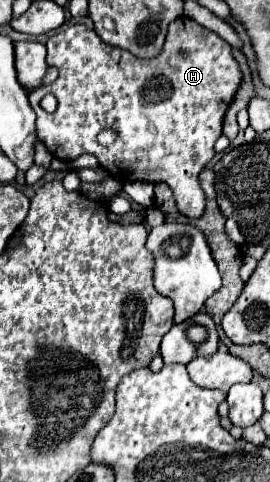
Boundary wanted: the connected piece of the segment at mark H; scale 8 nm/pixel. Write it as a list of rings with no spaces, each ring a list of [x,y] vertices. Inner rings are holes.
[[[178,18],[166,34],[166,44],[156,58],[142,60],[128,50],[110,46],[84,24],[68,26],[48,40],[48,66],[58,68],[60,76],[30,94],[30,106],[36,112],[38,138],[52,156],[72,162],[82,154],[96,156],[98,164],[120,184],[126,182],[166,182],[174,192],[178,210],[188,218],[200,218],[206,208],[206,194],[200,188],[198,174],[214,158],[214,142],[222,134],[224,114],[240,86],[242,74],[232,56],[232,48],[216,32],[210,32],[190,18]],[[46,94],[58,98],[54,114],[42,110],[40,100]]]

